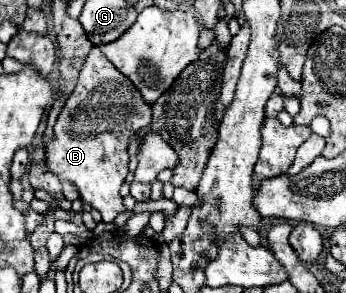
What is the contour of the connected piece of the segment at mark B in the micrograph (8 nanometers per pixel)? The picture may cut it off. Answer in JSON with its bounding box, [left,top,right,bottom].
[46,46,150,222]

